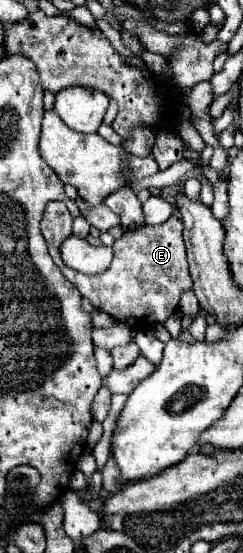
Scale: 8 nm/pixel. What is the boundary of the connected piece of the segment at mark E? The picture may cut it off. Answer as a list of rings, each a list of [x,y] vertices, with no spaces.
[[[50,201],[44,209],[40,227],[48,243],[54,263],[64,277],[86,297],[96,309],[112,315],[134,329],[152,329],[154,323],[164,323],[176,309],[184,291],[190,291],[193,281],[188,273],[186,247],[182,239],[184,225],[180,219],[170,217],[162,225],[148,225],[144,231],[126,231],[114,241],[112,265],[100,275],[84,275],[70,269],[60,257],[60,245],[72,234],[73,218],[62,201]]]

